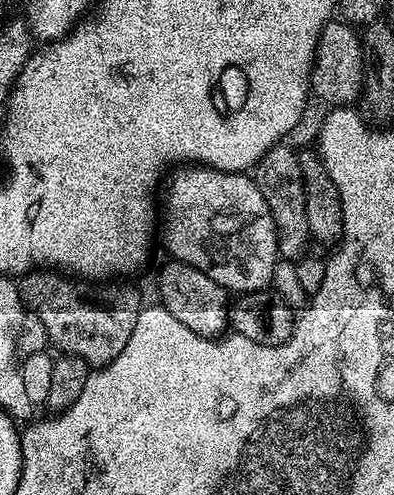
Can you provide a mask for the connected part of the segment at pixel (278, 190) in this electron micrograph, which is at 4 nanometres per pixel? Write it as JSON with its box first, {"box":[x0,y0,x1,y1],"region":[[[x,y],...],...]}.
{"box":[252,143,312,262],"region":[[[289,143],[274,144],[260,158],[252,172],[252,179],[257,184],[260,194],[264,194],[264,202],[268,202],[268,210],[274,219],[274,229],[278,239],[278,254],[283,260],[295,262],[307,255],[306,248],[312,244],[308,228],[307,211],[305,209],[305,182],[301,174],[298,152],[289,148]]]}

